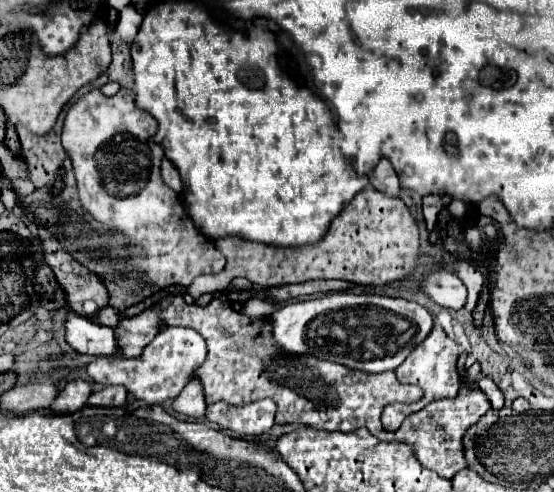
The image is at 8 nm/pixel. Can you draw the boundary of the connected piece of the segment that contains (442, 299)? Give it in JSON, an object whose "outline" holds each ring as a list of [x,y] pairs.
{"outline":[[[444,268],[432,272],[428,280],[422,284],[422,290],[440,306],[450,310],[460,310],[466,302],[466,286],[462,280]]]}

